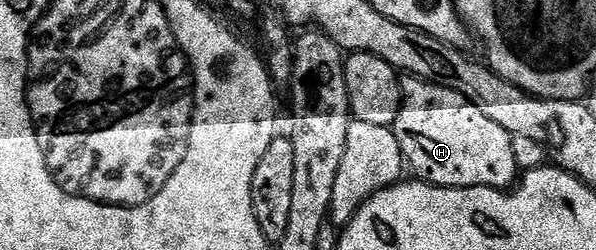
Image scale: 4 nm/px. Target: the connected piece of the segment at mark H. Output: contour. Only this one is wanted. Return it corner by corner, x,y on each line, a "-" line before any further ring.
405,77
401,79
401,108
399,109
399,117
392,125
395,137
399,141
401,151
405,154
405,162
414,171
418,180
433,183
437,187
495,187
498,189
509,189
518,182
519,172
515,165
515,152
511,149
511,141
513,136
507,133
507,129
503,129
500,125
495,125
495,121
491,121
484,113
479,113
479,109
475,109
475,105
471,105
467,101
467,97
463,97
459,93
455,93
446,87
440,87
434,83
426,83
423,79
414,79

